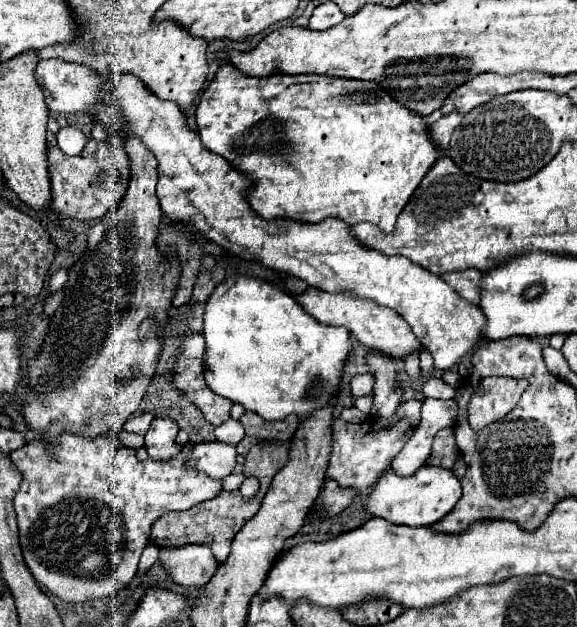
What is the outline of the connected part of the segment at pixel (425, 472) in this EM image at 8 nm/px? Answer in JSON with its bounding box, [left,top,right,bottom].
[363,466,461,526]

